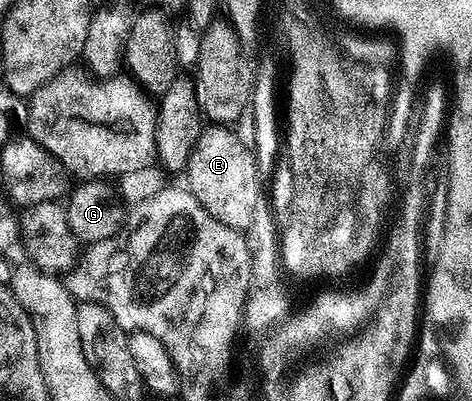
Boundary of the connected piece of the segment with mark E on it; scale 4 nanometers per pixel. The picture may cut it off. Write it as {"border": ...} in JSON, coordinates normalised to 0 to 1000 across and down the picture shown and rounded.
{"border":[[[443,309],[432,317],[400,392],[396,469],[481,569],[521,576],[534,559],[536,501],[542,496],[542,389],[530,357],[477,309]]]}

